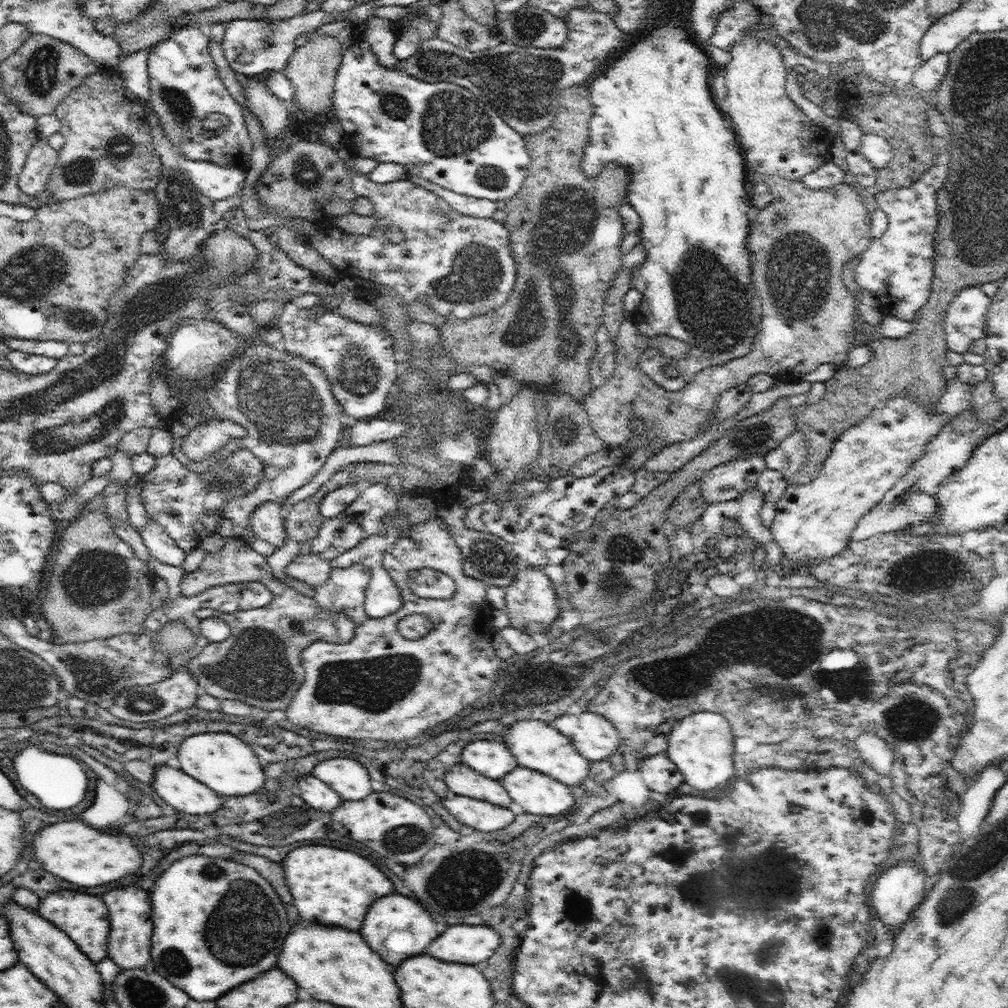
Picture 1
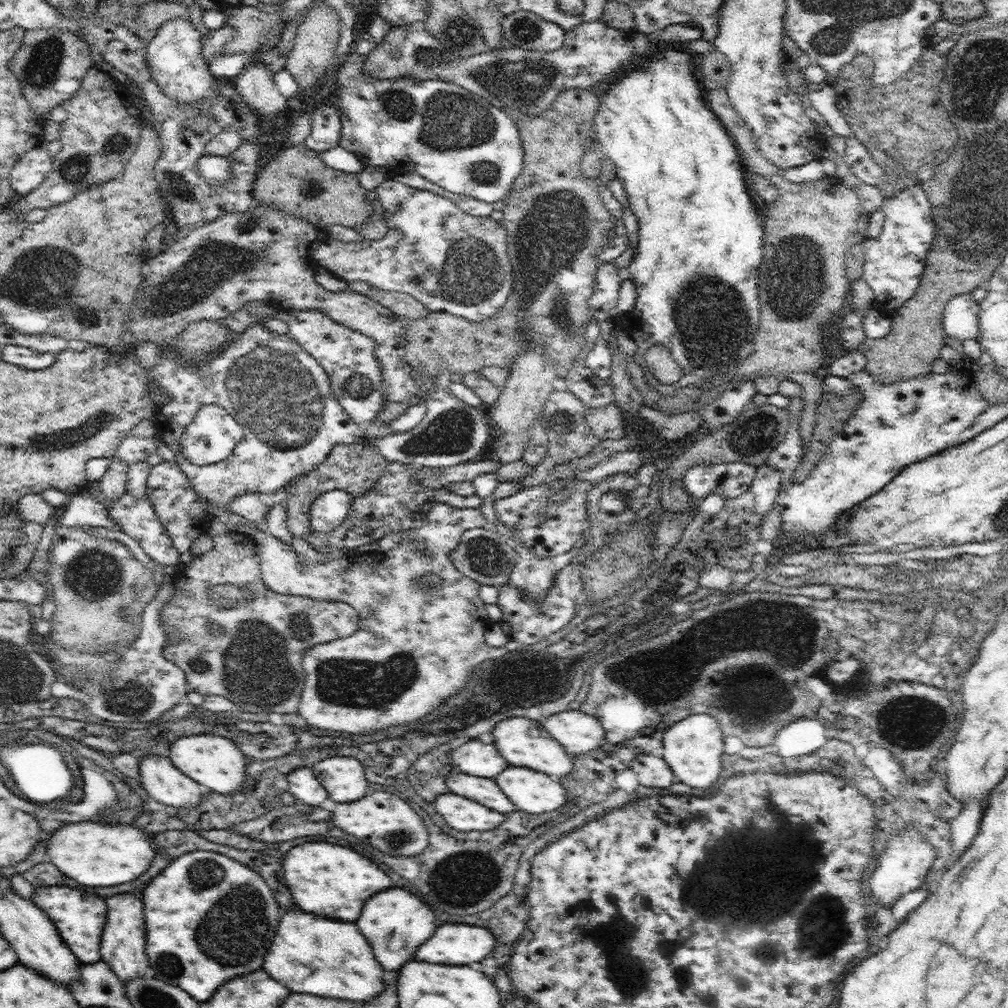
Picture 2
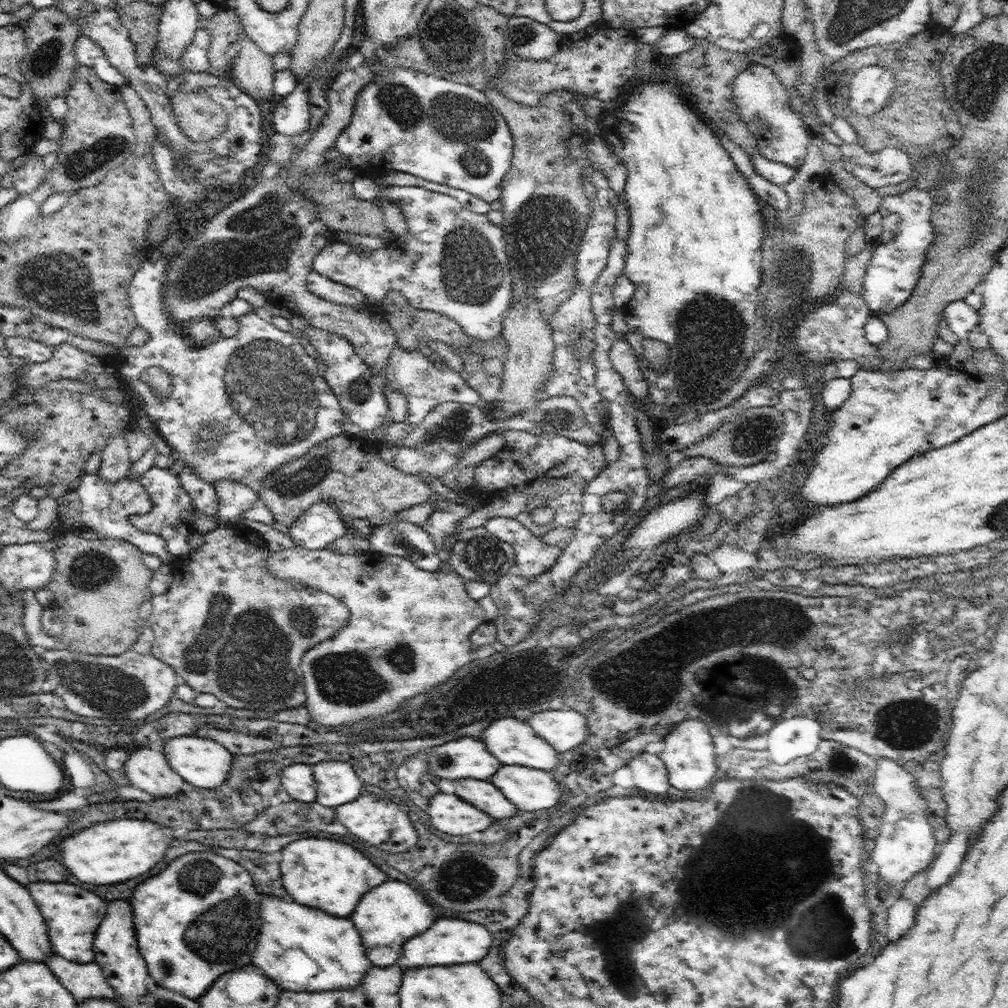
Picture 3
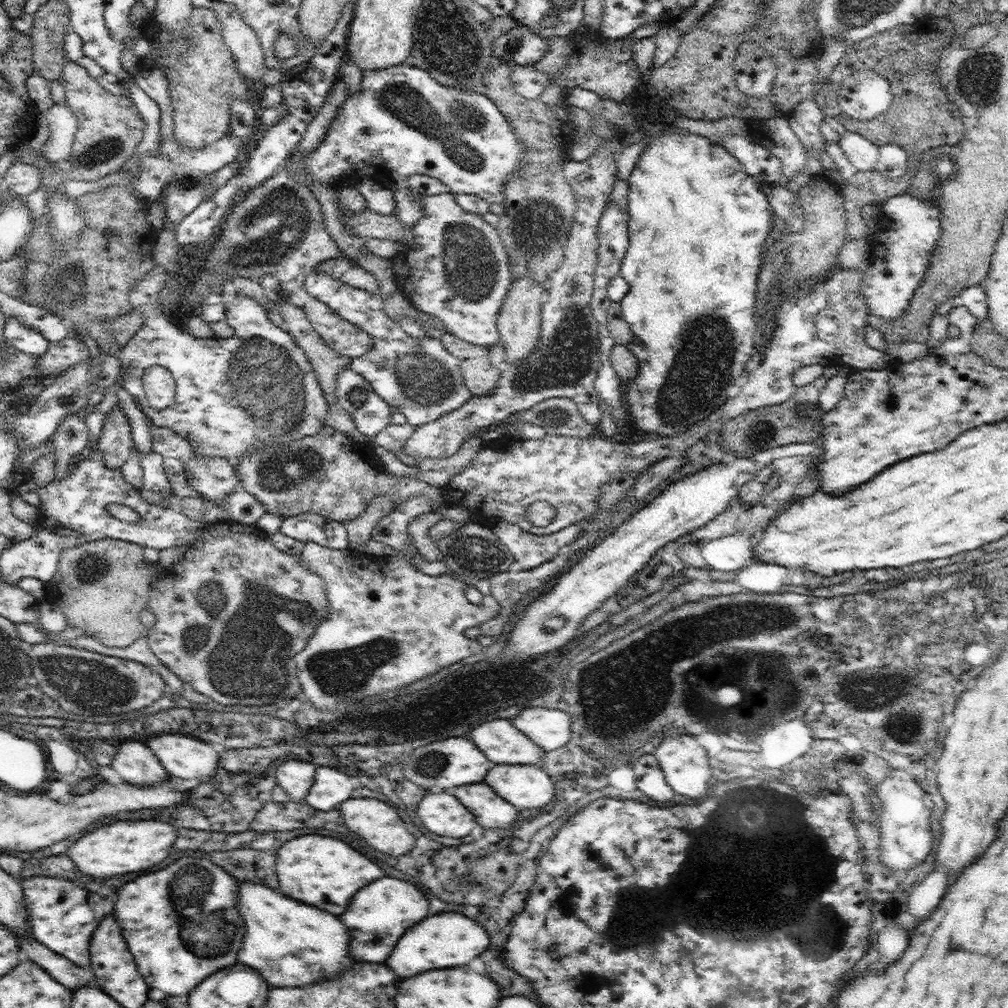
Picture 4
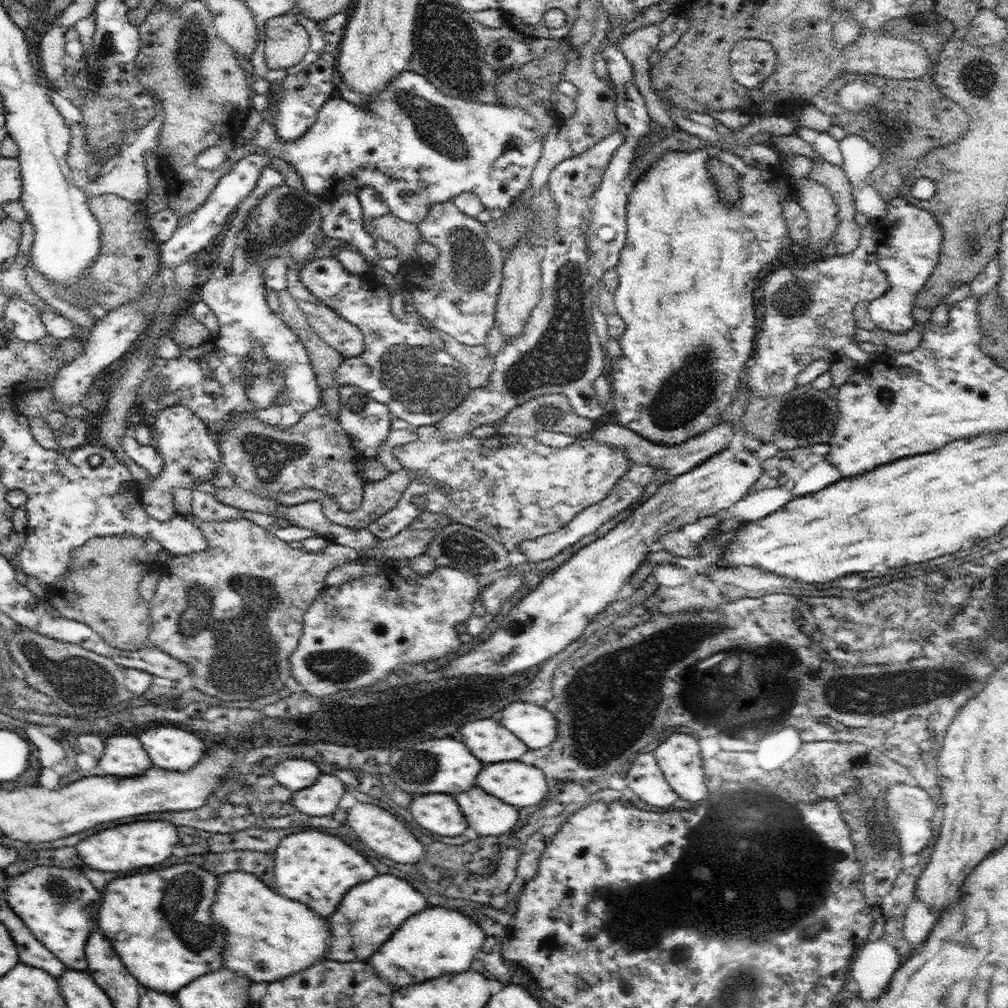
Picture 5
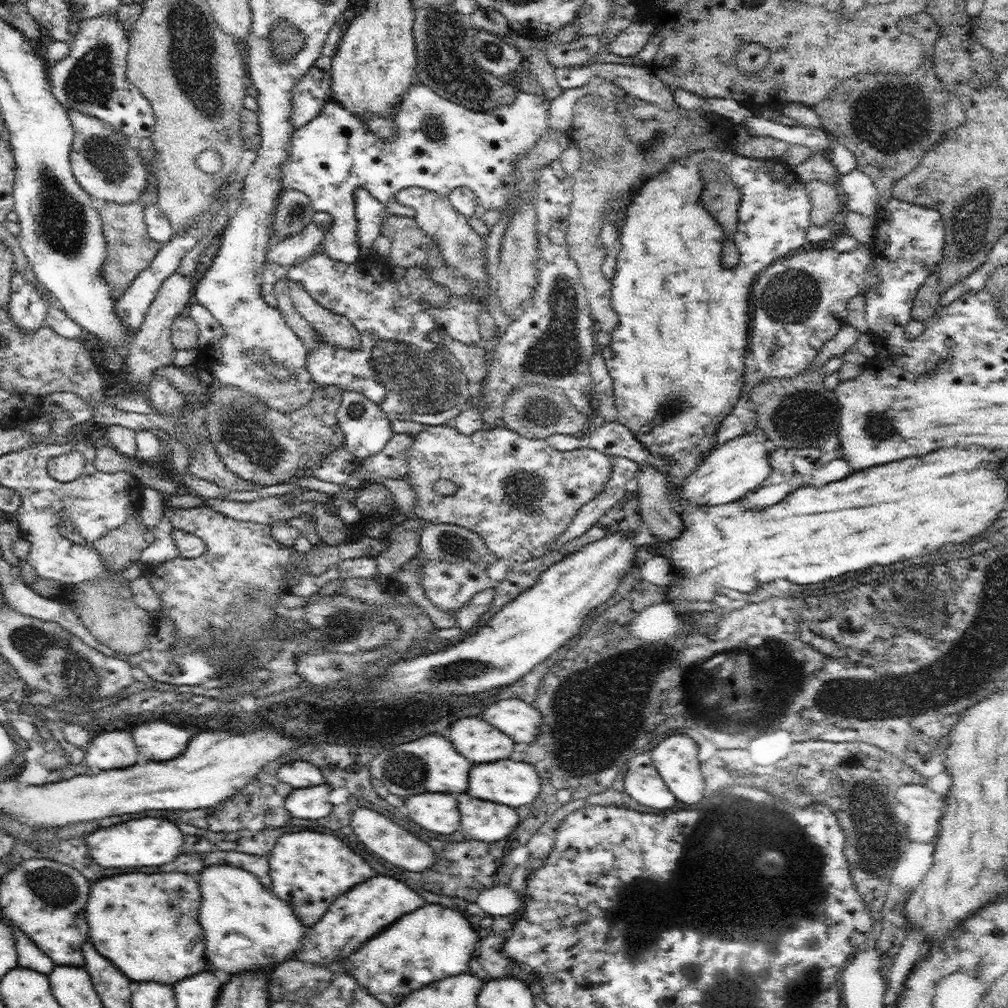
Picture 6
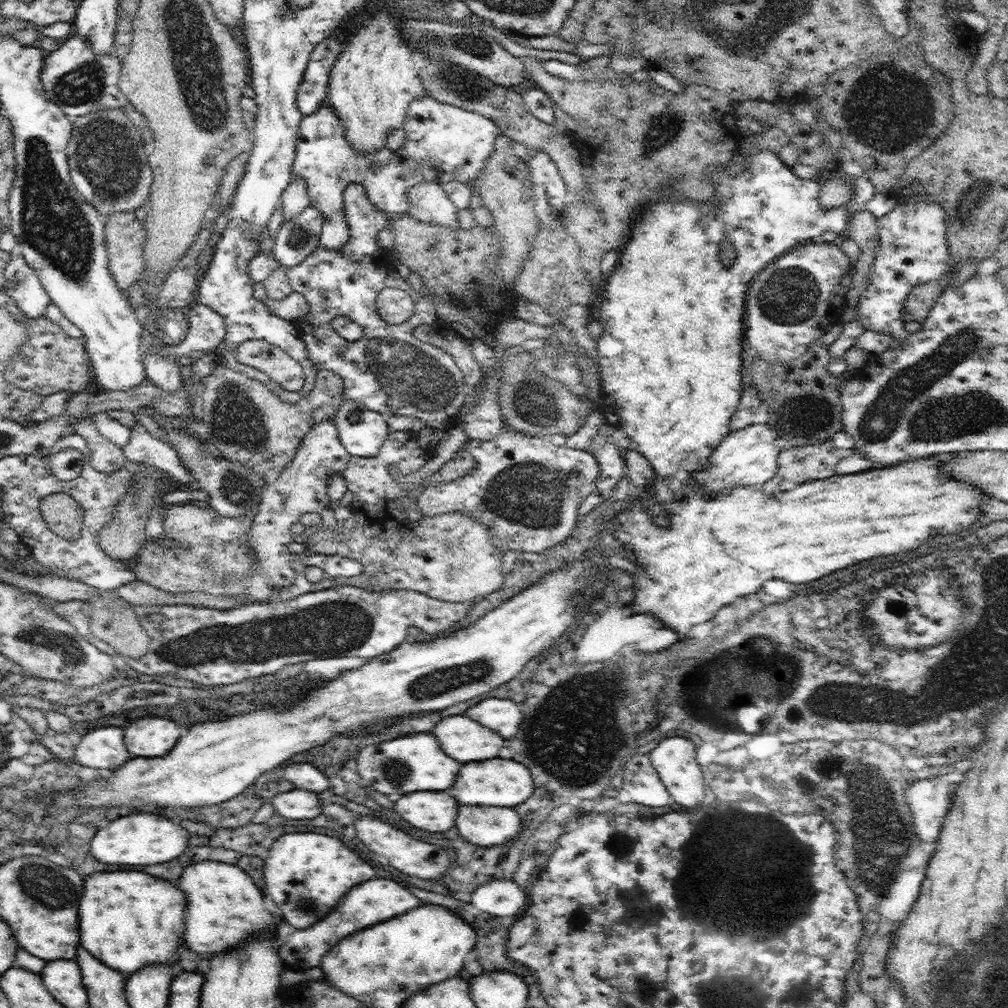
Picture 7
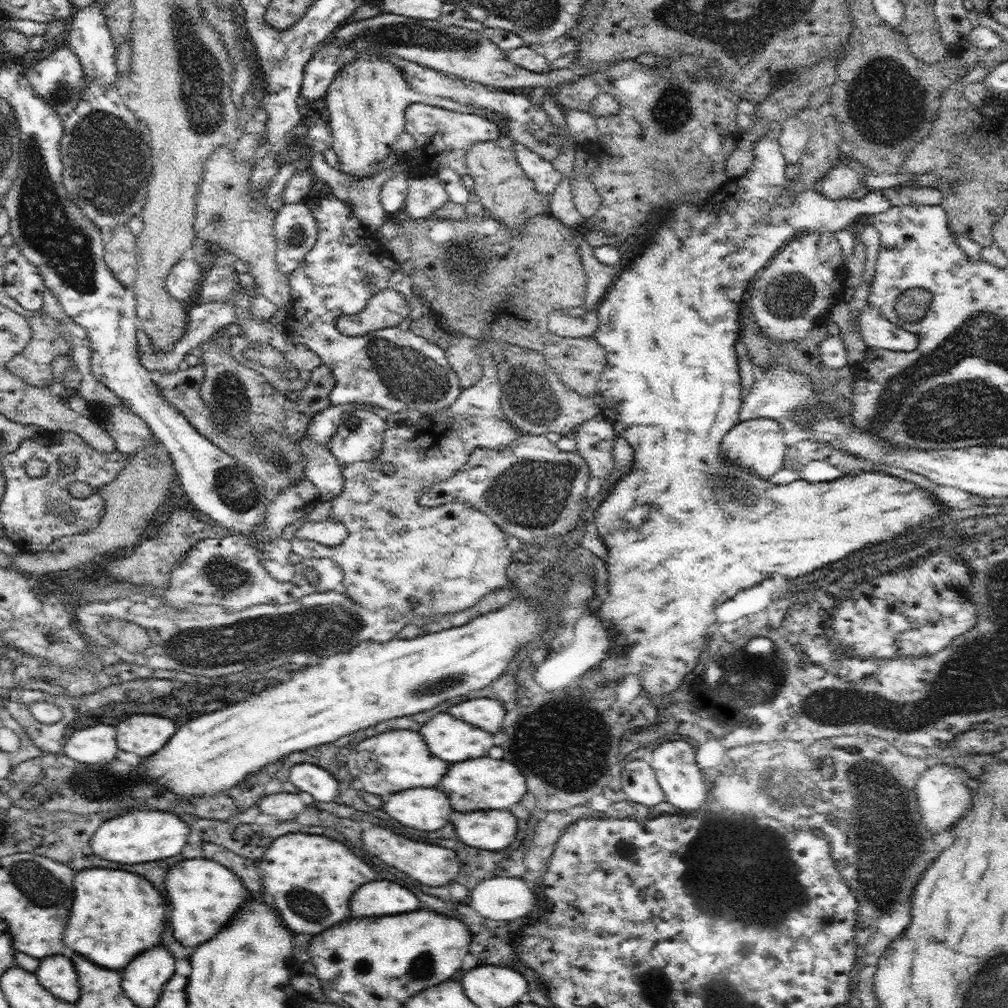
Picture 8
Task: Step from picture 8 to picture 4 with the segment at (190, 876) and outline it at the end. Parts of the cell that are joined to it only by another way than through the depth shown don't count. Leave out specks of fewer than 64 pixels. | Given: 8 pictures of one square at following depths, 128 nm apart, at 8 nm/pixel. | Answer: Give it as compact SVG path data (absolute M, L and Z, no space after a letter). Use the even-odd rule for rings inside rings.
M246 876L238 887L238 914L244 920L246 936L238 952L238 963L254 968L274 987L304 987L320 979L346 971L356 961L350 958L344 924L318 908L276 894L260 882L250 882Z

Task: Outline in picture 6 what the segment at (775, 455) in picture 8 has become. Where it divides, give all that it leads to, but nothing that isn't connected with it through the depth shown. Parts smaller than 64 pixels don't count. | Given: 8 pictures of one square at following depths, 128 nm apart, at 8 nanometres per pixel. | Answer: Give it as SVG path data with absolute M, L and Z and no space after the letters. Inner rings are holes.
M751 431L740 433L740 436L714 446L703 457L698 468L693 470L690 476L686 476L686 480L682 484L682 490L680 490L680 497L686 499L686 501L690 501L694 505L708 505L713 507L718 506L718 504L728 504L742 499L748 491L753 491L756 487L759 487L768 478L770 472L772 472L769 457L771 452L766 450L764 440L765 437L758 431Z

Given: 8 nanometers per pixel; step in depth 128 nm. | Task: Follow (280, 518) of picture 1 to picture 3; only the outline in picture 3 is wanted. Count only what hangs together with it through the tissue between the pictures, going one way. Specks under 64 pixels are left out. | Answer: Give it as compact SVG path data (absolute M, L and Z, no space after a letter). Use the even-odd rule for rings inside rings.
M220 479L214 481L214 490L218 496L217 519L221 521L232 521L242 517L243 512L256 505L258 498L257 490L252 490L244 483L238 483L232 479Z

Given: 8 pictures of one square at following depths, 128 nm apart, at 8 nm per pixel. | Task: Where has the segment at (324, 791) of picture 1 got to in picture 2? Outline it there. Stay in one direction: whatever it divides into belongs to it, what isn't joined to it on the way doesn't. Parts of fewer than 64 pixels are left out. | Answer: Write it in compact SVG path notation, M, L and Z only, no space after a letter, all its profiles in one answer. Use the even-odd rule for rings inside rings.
M298 767L290 771L287 778L290 794L306 804L318 806L330 798L326 789L320 785L320 782L317 782L318 778L314 776L311 767Z

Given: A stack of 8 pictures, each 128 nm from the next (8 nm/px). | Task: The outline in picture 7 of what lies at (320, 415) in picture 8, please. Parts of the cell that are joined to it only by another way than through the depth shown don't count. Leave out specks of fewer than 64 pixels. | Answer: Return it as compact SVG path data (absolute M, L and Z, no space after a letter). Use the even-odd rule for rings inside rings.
M322 419L310 427L304 439L298 445L298 451L290 464L282 468L277 481L269 484L261 496L261 504L257 514L252 518L252 527L246 533L246 542L256 556L254 575L242 577L239 582L230 582L221 588L213 588L211 592L221 593L228 598L244 600L244 602L268 603L287 601L297 596L336 586L336 580L342 576L358 576L364 572L362 564L350 559L341 559L338 555L303 558L292 554L288 545L293 541L291 526L300 521L303 514L321 513L330 504L328 496L328 477L332 473L342 475L351 455L339 442L339 434L332 419ZM307 566L319 566L323 570L321 581L309 582L305 575Z

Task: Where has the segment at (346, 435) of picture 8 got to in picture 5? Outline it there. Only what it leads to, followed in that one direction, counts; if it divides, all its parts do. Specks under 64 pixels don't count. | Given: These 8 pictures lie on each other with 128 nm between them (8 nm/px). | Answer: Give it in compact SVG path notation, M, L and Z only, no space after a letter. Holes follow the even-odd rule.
M342 386L340 397L340 422L339 425L350 436L356 452L367 460L377 456L380 446L388 438L391 428L391 416L388 406L374 400L363 388L355 386Z

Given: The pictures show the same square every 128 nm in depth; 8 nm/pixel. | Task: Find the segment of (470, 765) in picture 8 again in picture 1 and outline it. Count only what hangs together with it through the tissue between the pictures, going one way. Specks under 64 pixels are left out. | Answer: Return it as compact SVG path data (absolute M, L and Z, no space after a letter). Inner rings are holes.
M518 765L501 780L510 798L530 814L554 816L574 804L571 787L531 768Z

